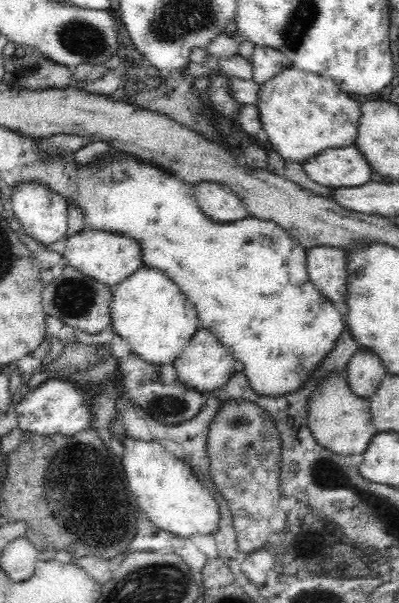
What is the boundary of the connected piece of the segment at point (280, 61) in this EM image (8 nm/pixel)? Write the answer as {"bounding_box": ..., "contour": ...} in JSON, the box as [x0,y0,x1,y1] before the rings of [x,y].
{"bounding_box":[251,45,287,85],"contour":[[[264,45],[255,46],[251,62],[253,68],[252,80],[263,85],[263,83],[281,73],[287,67],[287,61],[286,55],[283,55],[278,49]]]}

